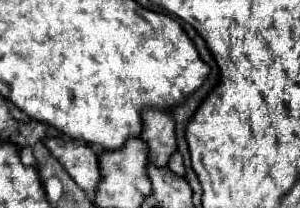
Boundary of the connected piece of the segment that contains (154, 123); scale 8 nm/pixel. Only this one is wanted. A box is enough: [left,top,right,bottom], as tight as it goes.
[140,110,176,168]

